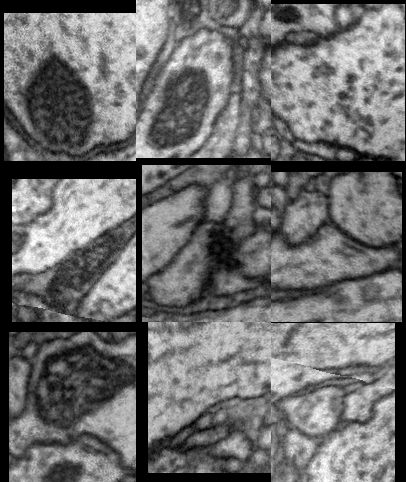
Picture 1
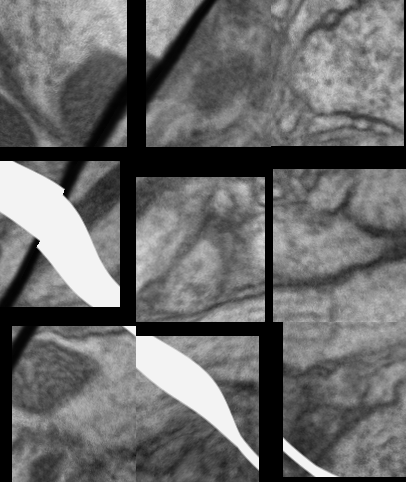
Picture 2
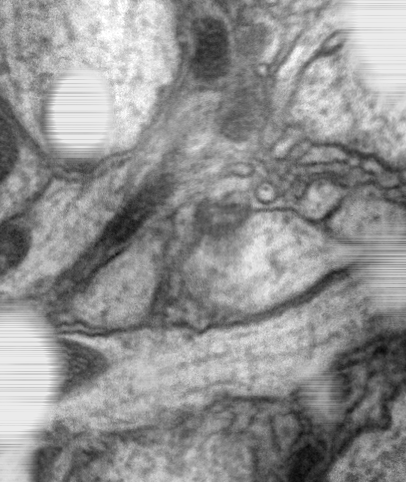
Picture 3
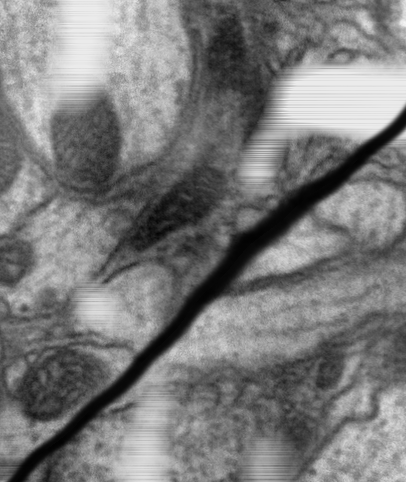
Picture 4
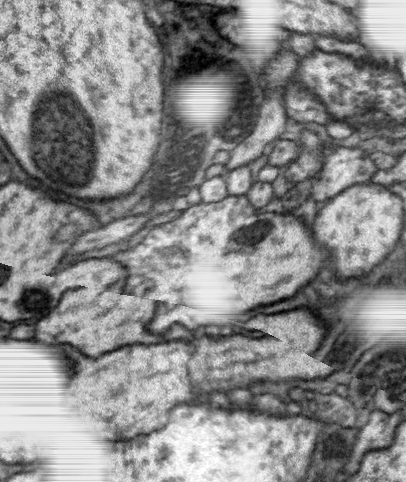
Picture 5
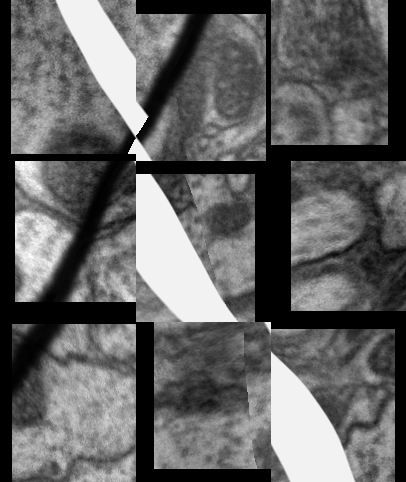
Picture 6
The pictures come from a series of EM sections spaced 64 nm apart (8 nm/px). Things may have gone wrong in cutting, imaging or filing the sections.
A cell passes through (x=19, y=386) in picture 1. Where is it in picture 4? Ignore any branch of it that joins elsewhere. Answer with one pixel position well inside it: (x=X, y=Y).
(x=15, y=374)

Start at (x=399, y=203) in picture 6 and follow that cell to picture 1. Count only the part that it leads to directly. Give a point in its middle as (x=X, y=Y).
(x=370, y=208)

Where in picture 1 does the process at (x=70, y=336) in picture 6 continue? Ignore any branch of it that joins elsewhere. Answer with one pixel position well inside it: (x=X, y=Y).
(x=151, y=239)

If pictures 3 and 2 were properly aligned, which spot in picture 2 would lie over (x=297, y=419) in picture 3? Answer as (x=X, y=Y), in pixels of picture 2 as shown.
(x=304, y=396)

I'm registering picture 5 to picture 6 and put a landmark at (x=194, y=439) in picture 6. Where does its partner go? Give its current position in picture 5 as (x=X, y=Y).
(x=237, y=439)

